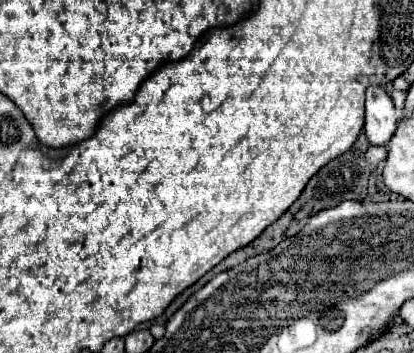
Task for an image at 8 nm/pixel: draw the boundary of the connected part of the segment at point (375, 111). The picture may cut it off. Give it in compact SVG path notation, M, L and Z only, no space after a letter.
M381 85L367 87L367 103L365 103L365 137L371 145L385 145L395 135L397 111L393 99Z

